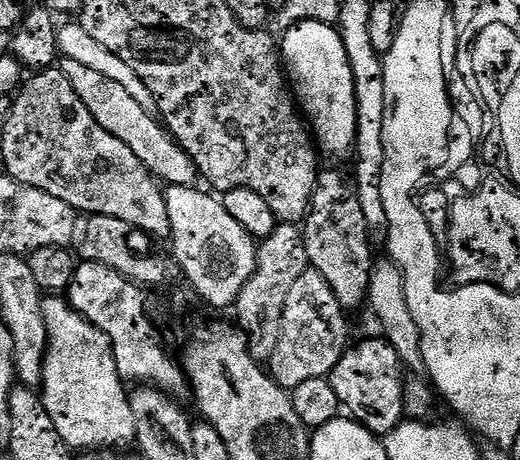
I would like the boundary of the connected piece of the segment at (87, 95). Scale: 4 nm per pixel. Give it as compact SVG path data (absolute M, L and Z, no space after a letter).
M63 57L57 67L65 75L65 79L69 79L73 91L77 91L81 103L89 107L89 115L93 115L93 119L97 119L97 123L101 123L101 127L105 127L109 135L121 139L121 143L125 143L125 147L129 147L129 151L133 151L133 155L137 155L137 159L145 163L156 181L167 185L196 184L195 160L175 142L175 138L161 124L160 118L152 110L141 107L141 103L137 103L137 99L133 99L133 95L129 95L129 91L125 91L121 83L113 83L113 79L105 79L105 75L68 57Z

